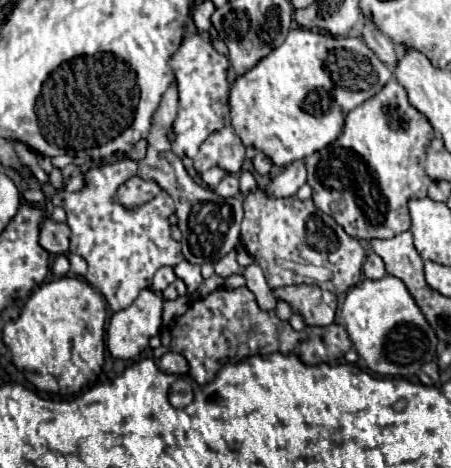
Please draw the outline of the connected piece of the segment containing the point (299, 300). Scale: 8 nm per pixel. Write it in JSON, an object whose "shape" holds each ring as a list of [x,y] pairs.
{"shape":[[[301,284],[293,288],[277,288],[273,294],[275,298],[289,302],[293,312],[301,314],[309,326],[327,326],[335,320],[337,298],[327,290]]]}

